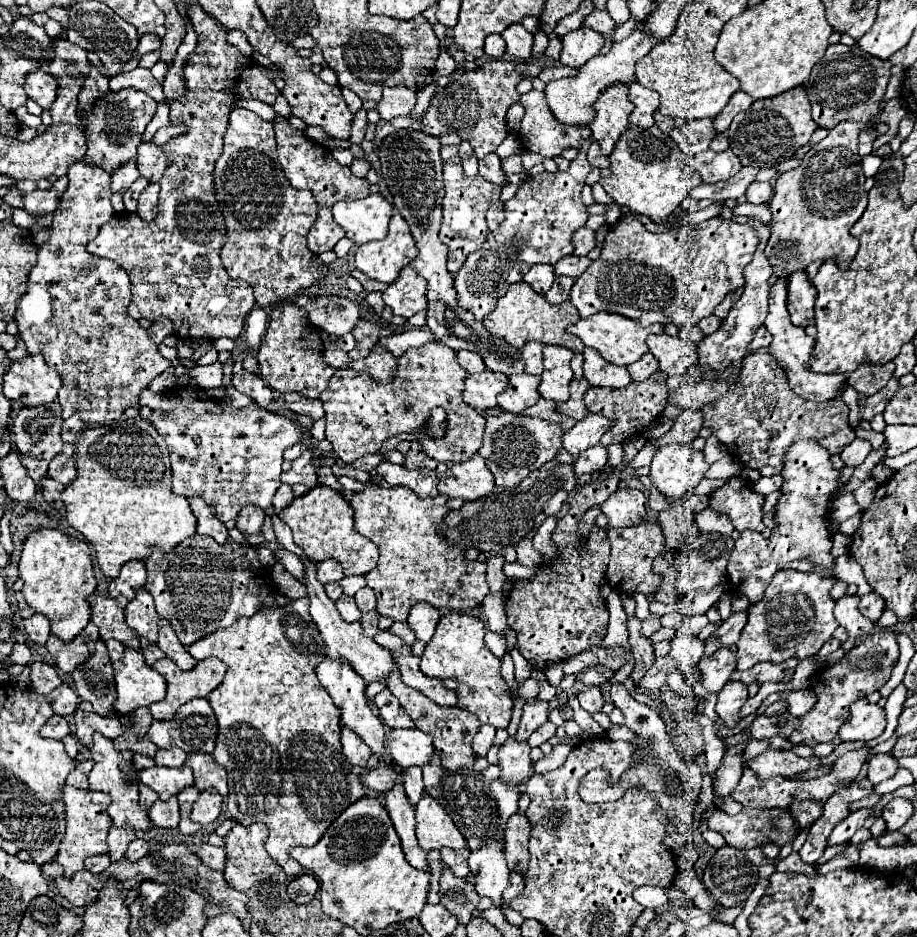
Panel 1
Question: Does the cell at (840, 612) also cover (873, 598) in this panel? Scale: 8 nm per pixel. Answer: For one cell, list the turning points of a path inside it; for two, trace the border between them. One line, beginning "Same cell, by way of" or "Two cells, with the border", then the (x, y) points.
Two cells, with the border (858, 596), (859, 611), (865, 617), (867, 617), (867, 619), (870, 619), (874, 624), (876, 624)

